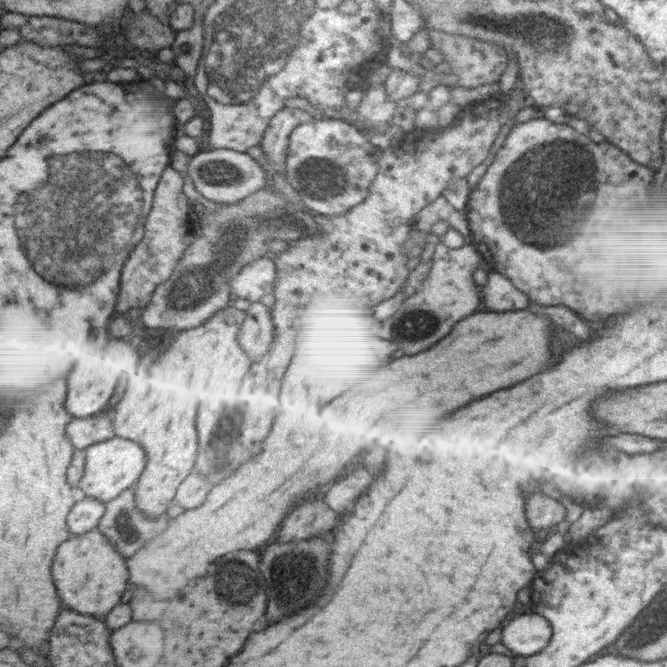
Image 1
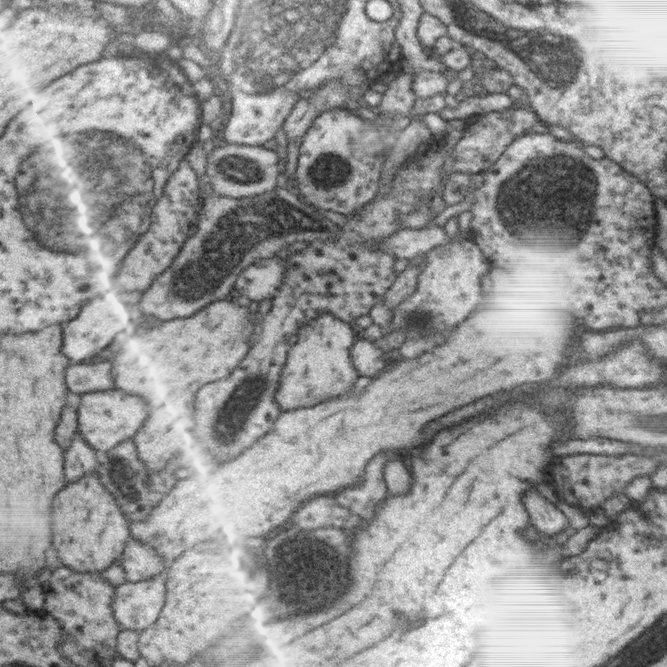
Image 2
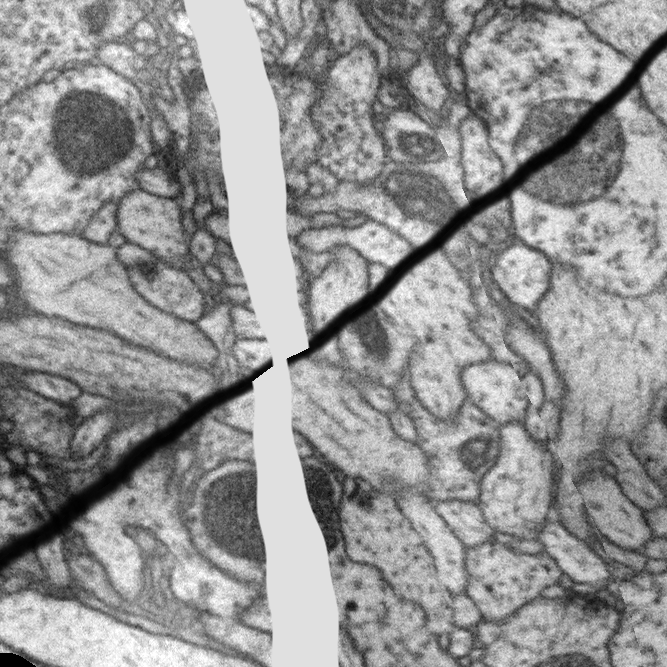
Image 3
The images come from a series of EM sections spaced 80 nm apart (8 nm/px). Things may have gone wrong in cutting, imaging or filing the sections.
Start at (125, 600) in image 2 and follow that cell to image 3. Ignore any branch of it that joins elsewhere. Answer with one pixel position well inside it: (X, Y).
(445, 547)

